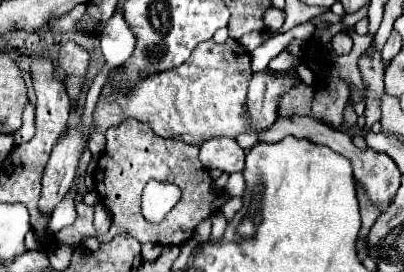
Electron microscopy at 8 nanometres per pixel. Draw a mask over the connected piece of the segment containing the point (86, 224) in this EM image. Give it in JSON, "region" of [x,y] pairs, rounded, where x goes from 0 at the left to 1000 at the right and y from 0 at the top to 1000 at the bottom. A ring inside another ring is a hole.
{"region":[[[309,441],[295,463],[275,463],[260,485],[265,551],[245,581],[235,625],[235,699],[245,713],[245,743],[275,787],[275,831],[265,857],[245,860],[233,838],[233,757],[205,743],[188,746],[191,805],[181,827],[151,842],[139,882],[161,897],[196,897],[205,875],[230,868],[248,893],[265,893],[285,868],[314,853],[349,897],[399,890],[403,904],[443,904],[463,890],[483,831],[517,801],[527,779],[542,779],[547,757],[572,728],[557,699],[532,691],[532,669],[512,618],[502,618],[493,581],[493,544],[453,529],[433,507],[389,500],[364,456],[344,441]],[[369,662],[428,669],[448,691],[448,735],[423,772],[423,809],[403,809],[399,824],[369,824],[349,787],[349,699]]]}

